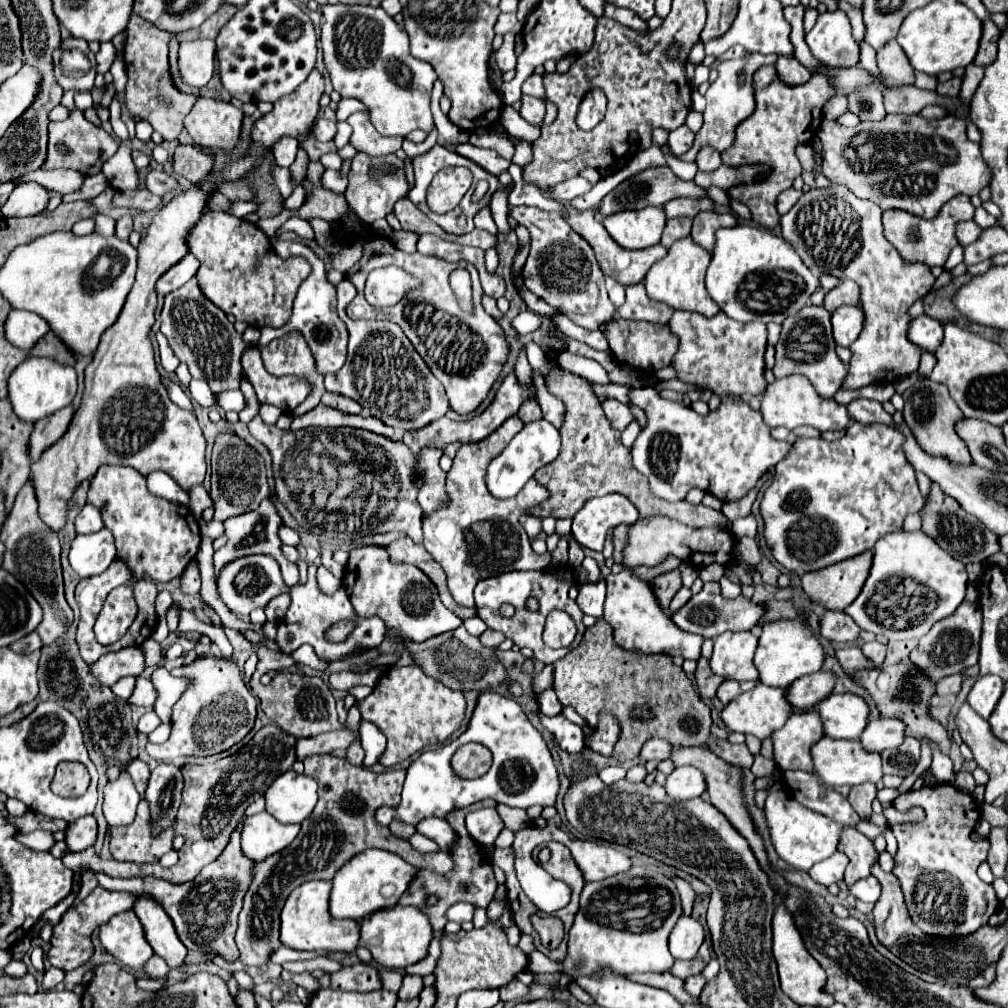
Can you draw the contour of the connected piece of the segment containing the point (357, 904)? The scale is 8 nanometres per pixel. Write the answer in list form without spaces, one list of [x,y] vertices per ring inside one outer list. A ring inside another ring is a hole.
[[[363,850],[355,854],[347,864],[343,864],[335,878],[331,880],[331,898],[329,898],[329,912],[333,918],[339,920],[363,920],[367,914],[373,914],[377,910],[393,908],[401,894],[405,892],[407,884],[411,882],[411,876],[415,876],[415,868],[411,868],[403,858],[397,854],[385,852],[385,850]]]

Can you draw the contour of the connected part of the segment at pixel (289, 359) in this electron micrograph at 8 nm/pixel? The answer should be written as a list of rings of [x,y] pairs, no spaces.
[[[289,332],[281,338],[275,338],[270,344],[261,348],[261,356],[266,370],[273,376],[303,376],[311,384],[311,394],[299,408],[291,410],[291,416],[301,416],[313,410],[325,392],[323,376],[315,370],[313,354],[301,332]]]

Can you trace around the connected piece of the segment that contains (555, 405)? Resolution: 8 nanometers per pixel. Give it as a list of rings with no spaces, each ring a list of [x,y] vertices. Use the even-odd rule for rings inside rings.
[[[537,370],[533,372],[533,380],[535,380],[535,388],[537,388],[537,400],[543,410],[543,418],[547,418],[553,426],[559,428],[563,422],[563,404],[559,402],[559,398],[555,398],[553,394],[547,392],[545,382]]]

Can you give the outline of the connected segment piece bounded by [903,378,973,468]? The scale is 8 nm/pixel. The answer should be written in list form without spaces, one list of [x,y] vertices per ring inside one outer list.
[[[923,378],[917,382],[915,388],[905,390],[903,394],[905,398],[905,410],[903,410],[903,418],[905,424],[911,428],[913,436],[917,438],[917,444],[931,456],[941,456],[947,458],[953,466],[971,466],[973,458],[969,454],[969,448],[965,444],[963,438],[959,438],[955,424],[959,420],[963,420],[963,412],[955,406],[955,402],[951,400],[951,396],[947,394],[947,388],[939,382],[933,382],[929,378]]]

